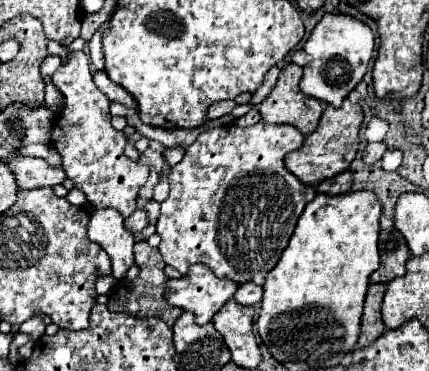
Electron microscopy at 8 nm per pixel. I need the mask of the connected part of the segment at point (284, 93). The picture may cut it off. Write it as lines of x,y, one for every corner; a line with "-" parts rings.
294,63
286,65
280,71
280,77
278,77
274,89
270,91
270,95
258,105
258,111
262,115
262,121
266,121
266,123
288,123
288,125
294,125
302,135
310,135
320,121
322,103
300,91
300,87
298,87
300,77
302,77
302,67
300,65
294,65

